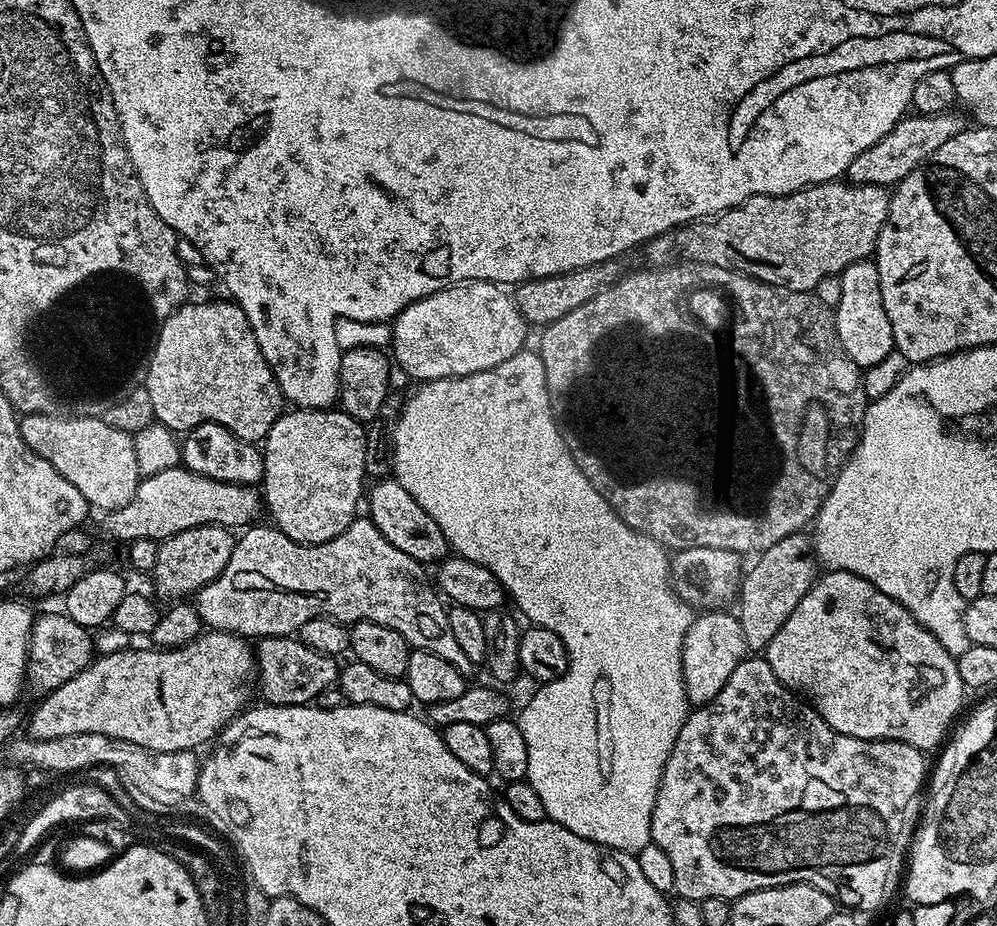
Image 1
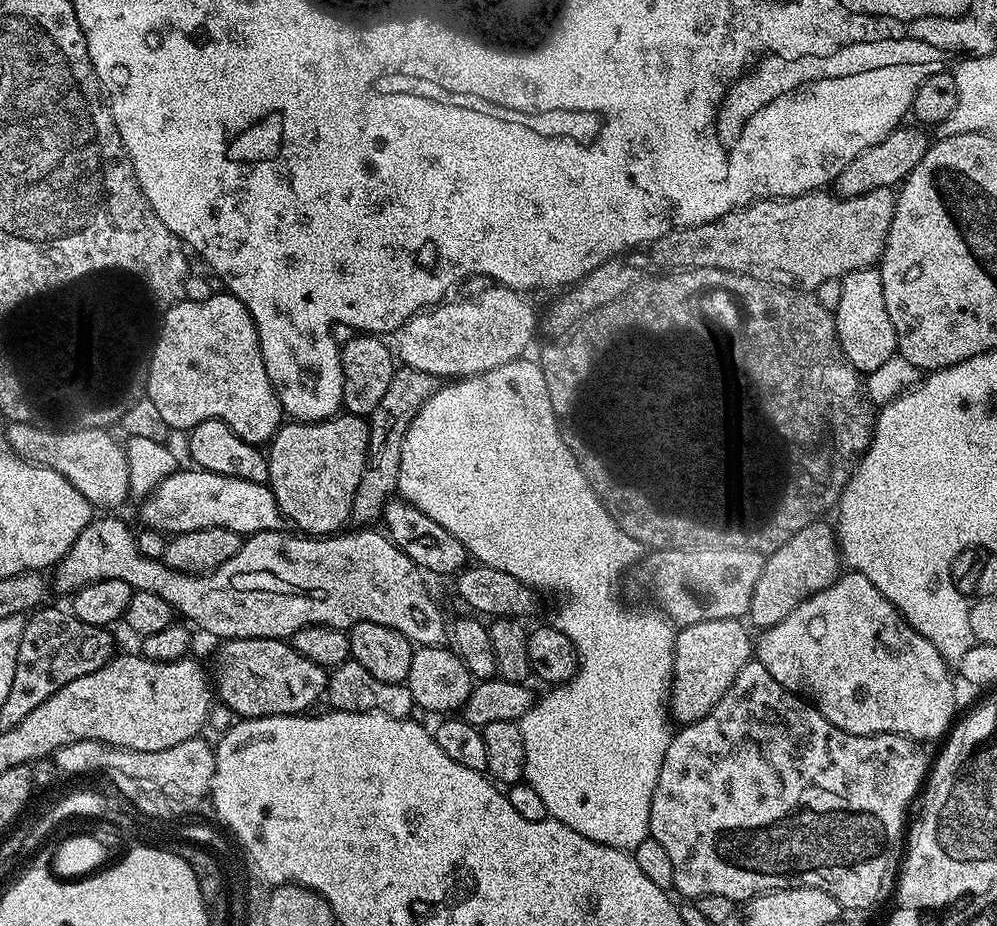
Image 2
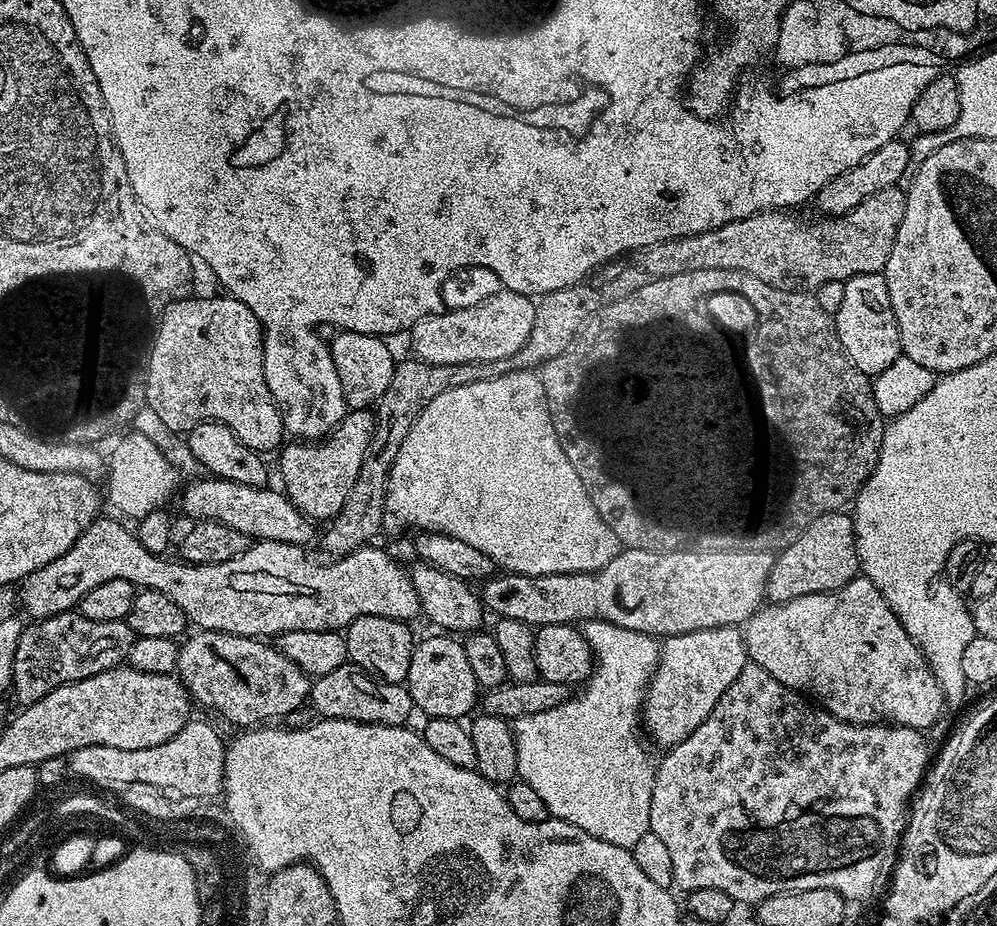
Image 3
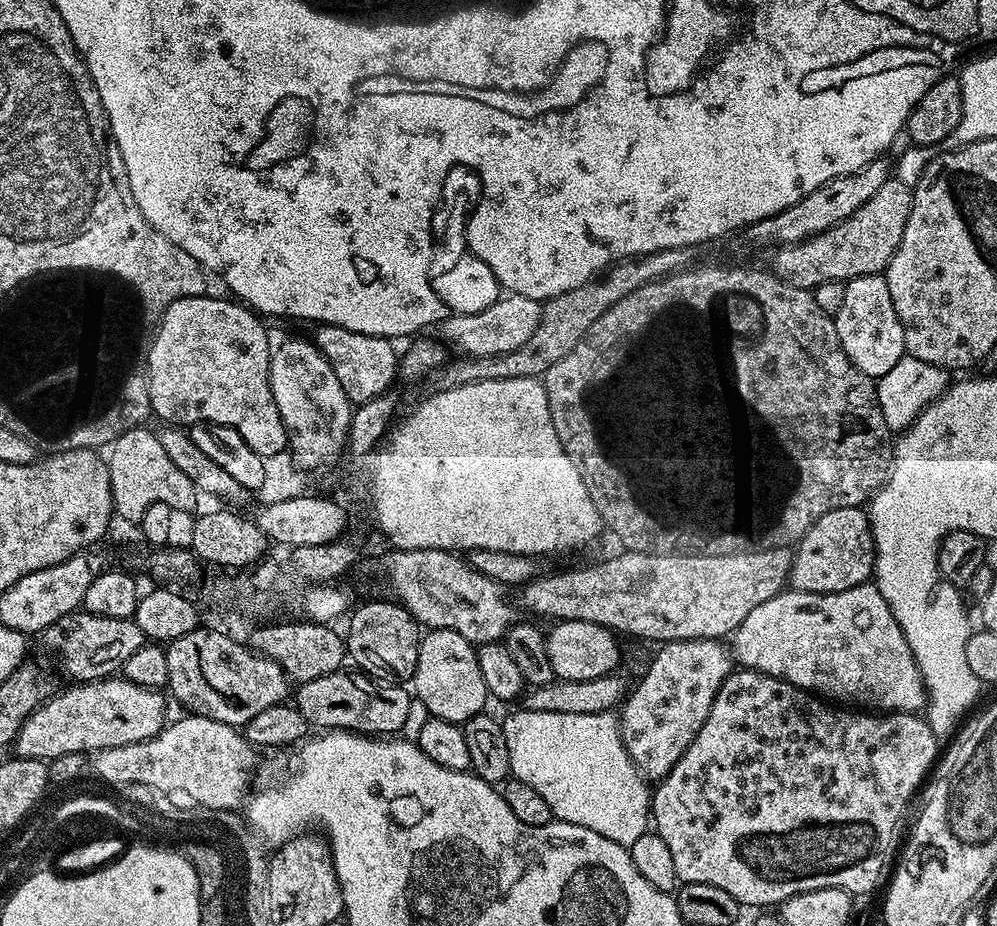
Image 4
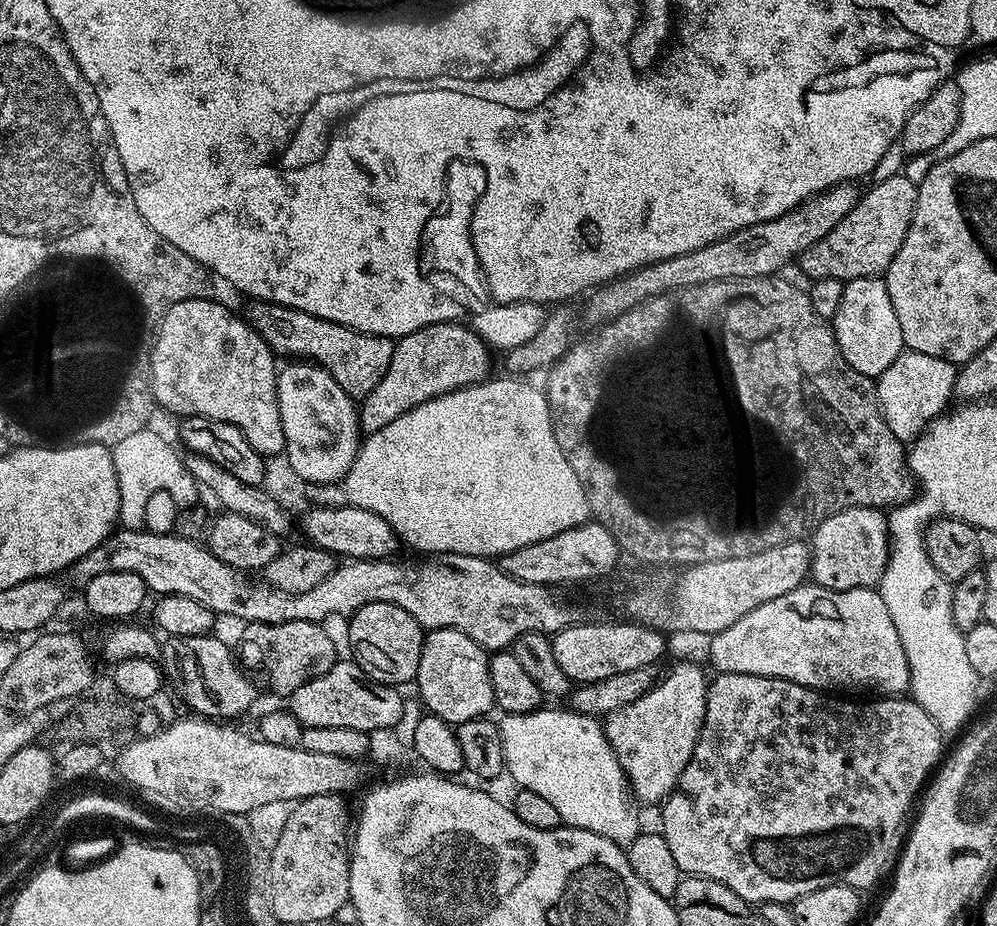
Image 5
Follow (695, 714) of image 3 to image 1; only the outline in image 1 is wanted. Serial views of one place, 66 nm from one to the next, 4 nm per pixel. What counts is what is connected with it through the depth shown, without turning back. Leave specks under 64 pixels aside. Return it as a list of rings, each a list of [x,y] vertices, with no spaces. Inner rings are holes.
[[[708,610],[697,615],[682,646],[682,678],[692,706],[708,704],[726,686],[730,674],[738,667],[738,662],[746,659],[749,651],[746,638],[742,638],[742,626],[735,615],[728,610]]]

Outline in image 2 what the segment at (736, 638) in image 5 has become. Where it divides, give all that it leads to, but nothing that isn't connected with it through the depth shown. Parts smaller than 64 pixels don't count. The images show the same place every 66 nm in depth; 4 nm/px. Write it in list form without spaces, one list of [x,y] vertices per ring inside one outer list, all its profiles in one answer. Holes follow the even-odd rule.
[[[845,571],[840,579],[833,582],[826,590],[814,594],[806,602],[799,604],[794,611],[786,614],[786,618],[782,618],[782,622],[778,622],[772,628],[763,629],[759,635],[760,640],[758,636],[754,644],[754,656],[762,662],[762,666],[766,666],[766,670],[770,670],[774,682],[778,682],[786,690],[807,698],[830,723],[838,726],[838,730],[846,730],[850,734],[862,734],[863,736],[873,736],[876,732],[889,732],[899,736],[908,736],[917,742],[925,742],[924,740],[938,739],[939,741],[953,727],[952,715],[956,712],[957,681],[954,679],[953,669],[952,672],[948,669],[951,668],[949,661],[944,660],[935,646],[926,642],[926,638],[922,638],[922,634],[918,634],[909,626],[896,607],[876,589],[874,582],[870,582],[870,578],[866,578],[861,572]]]

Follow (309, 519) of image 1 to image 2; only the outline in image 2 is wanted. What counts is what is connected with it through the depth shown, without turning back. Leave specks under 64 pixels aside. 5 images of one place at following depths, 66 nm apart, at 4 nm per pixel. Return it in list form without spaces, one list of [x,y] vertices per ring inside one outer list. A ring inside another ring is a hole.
[[[337,414],[315,424],[303,422],[281,423],[266,448],[268,458],[268,487],[280,507],[280,515],[293,524],[293,529],[313,538],[339,533],[349,523],[354,502],[354,490],[362,478],[362,466],[368,457],[368,420],[363,416]]]

